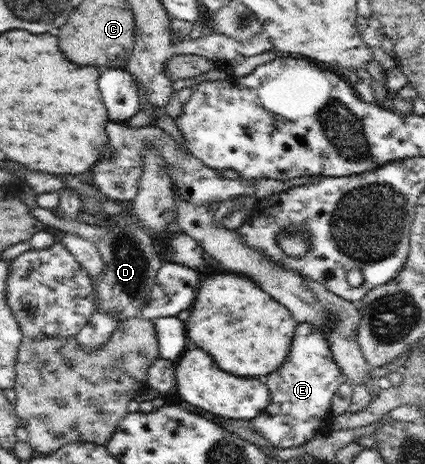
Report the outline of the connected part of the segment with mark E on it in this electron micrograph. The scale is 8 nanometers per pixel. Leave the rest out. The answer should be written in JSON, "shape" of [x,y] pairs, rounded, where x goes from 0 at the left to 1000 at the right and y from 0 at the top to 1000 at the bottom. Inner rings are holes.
{"shape":[[[704,696],[675,772],[628,815],[626,832],[638,856],[633,871],[588,909],[642,963],[706,963],[734,950],[744,938],[774,931],[784,899],[776,890],[781,856],[816,819],[784,776],[776,741],[760,713],[744,709],[732,696]]]}

